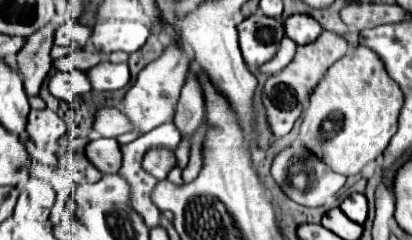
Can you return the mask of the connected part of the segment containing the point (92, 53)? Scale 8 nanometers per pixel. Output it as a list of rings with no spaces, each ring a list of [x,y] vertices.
[[[87,48],[87,50],[73,50],[63,58],[63,60],[57,60],[53,62],[53,66],[57,70],[69,70],[69,68],[77,68],[77,70],[83,70],[87,72],[89,68],[97,66],[99,62],[103,60],[103,54],[97,52],[95,48]]]

